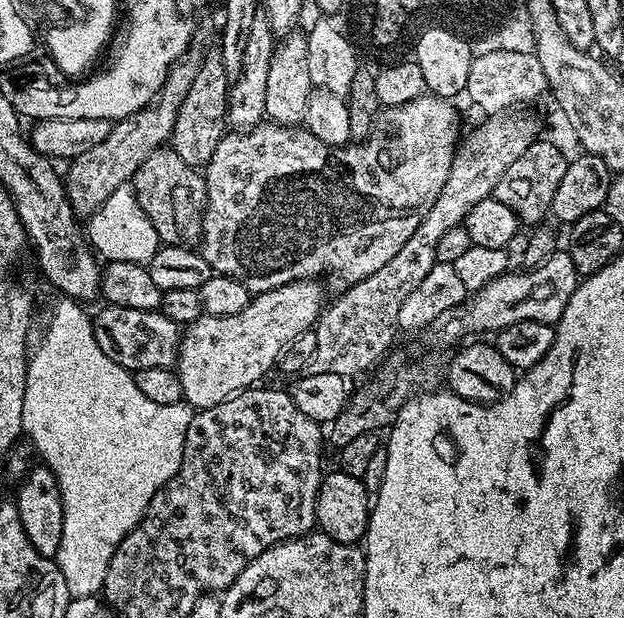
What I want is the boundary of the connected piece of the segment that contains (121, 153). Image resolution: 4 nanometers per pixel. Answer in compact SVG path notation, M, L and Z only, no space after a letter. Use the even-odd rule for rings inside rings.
M188 51L168 70L163 88L155 101L138 112L115 121L109 136L97 147L90 148L84 155L69 161L69 168L64 172L64 183L71 208L78 217L93 216L118 188L131 181L151 152L171 139L177 112L196 78L200 63L199 53Z

